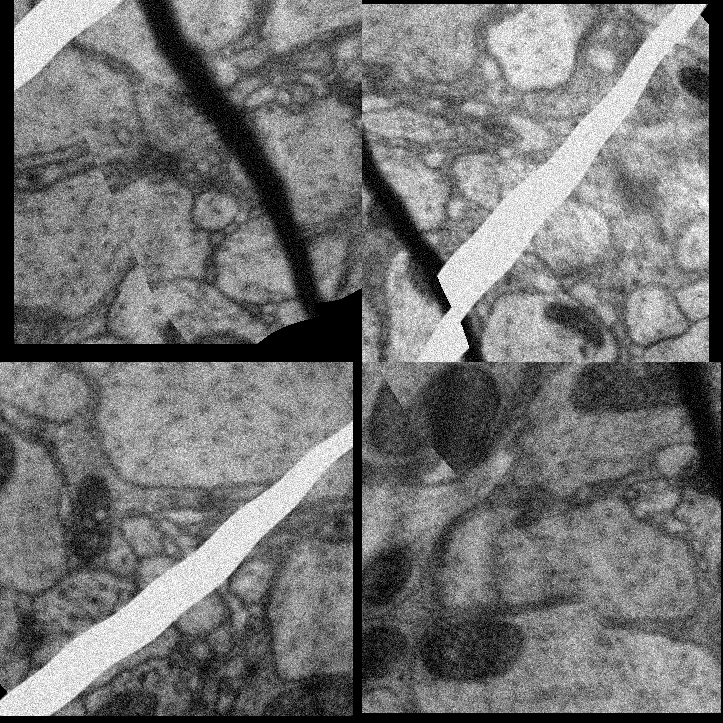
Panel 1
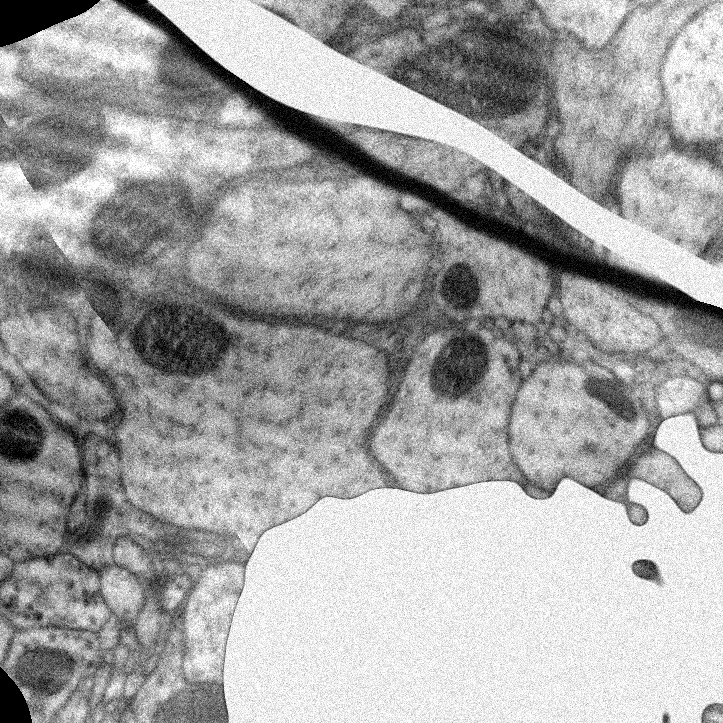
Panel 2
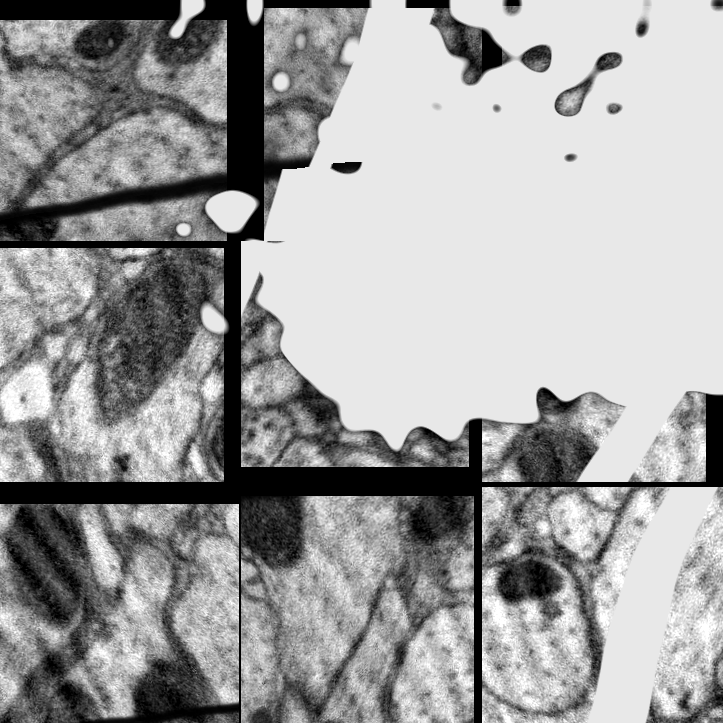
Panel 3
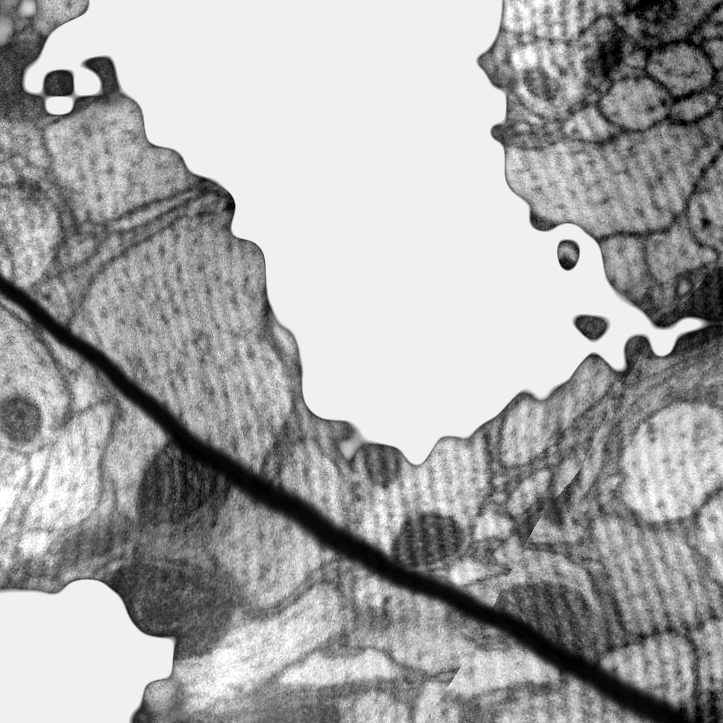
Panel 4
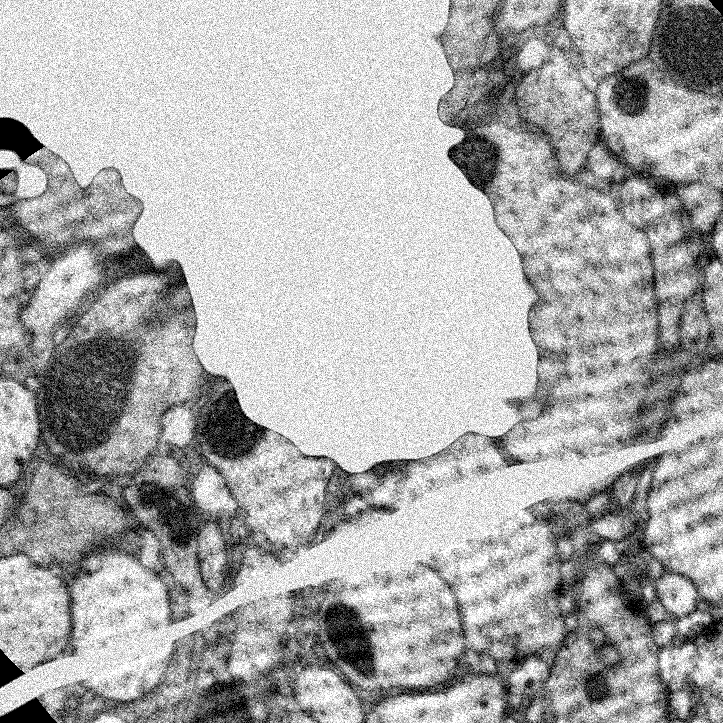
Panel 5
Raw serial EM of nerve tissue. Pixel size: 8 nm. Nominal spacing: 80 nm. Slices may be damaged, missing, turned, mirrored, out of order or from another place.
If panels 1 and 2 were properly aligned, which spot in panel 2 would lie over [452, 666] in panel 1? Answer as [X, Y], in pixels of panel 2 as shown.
[158, 354]

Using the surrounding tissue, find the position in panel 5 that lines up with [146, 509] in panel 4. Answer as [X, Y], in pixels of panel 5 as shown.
[473, 143]

